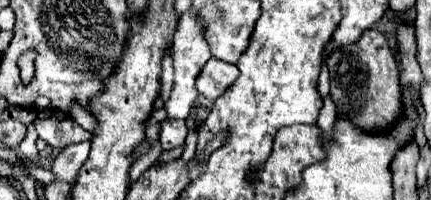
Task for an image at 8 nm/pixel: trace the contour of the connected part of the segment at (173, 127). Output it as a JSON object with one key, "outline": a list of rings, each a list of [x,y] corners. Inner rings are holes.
{"outline":[[[185,120],[179,122],[163,122],[161,132],[159,132],[159,140],[163,150],[171,150],[177,146],[183,146],[183,138],[187,136],[187,126]]]}

